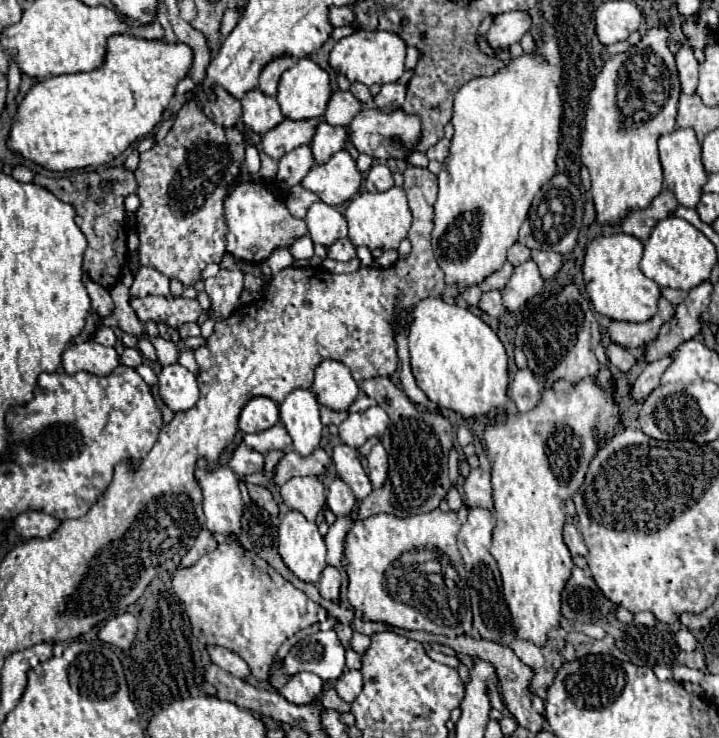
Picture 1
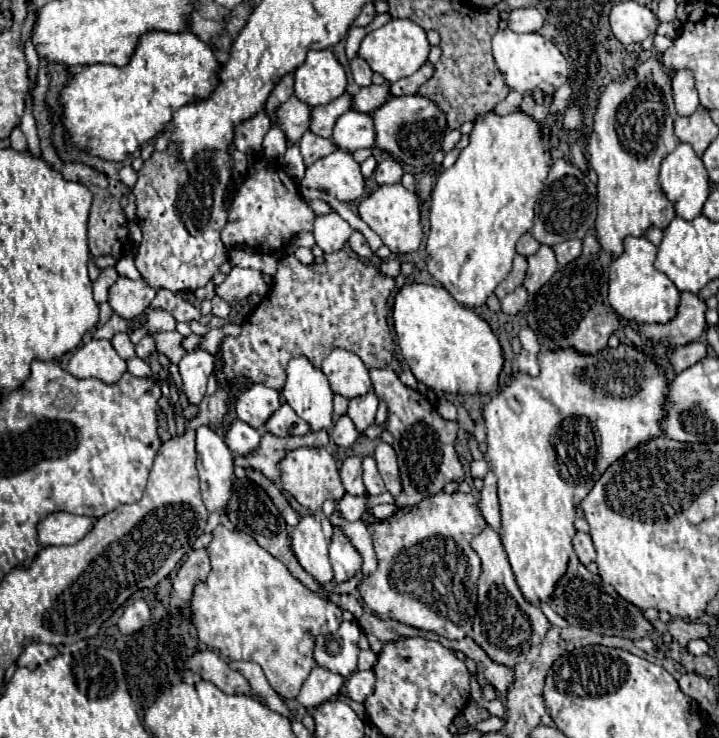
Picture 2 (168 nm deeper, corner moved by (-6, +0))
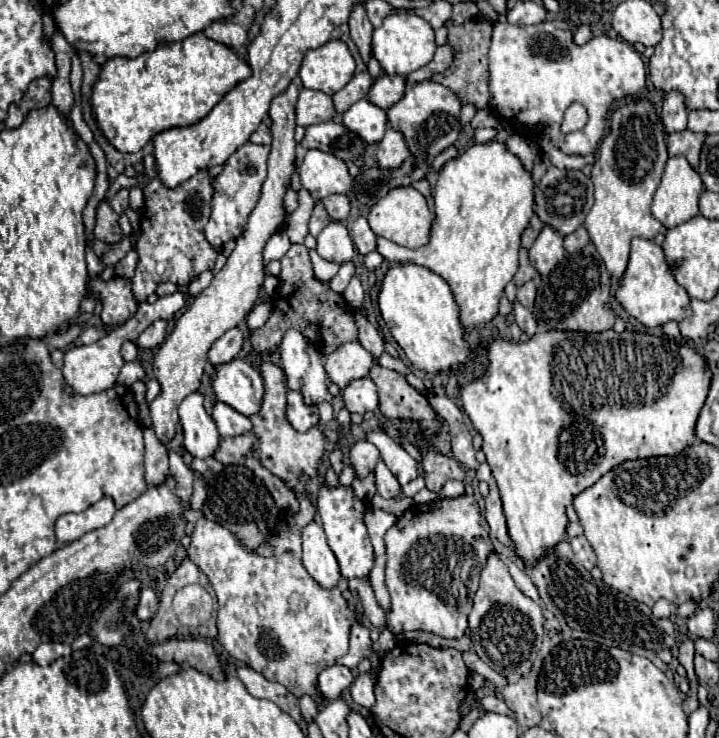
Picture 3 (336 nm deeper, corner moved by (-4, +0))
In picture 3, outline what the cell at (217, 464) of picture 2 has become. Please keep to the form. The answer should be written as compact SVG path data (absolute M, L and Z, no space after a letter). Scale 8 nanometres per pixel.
M194 392L182 400L178 406L180 424L184 428L184 446L186 450L200 460L212 458L220 448L220 434L216 422L206 414L202 406L202 394Z

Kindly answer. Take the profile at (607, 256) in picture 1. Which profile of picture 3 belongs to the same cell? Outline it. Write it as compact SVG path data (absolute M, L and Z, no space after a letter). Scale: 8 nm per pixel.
M632 238L630 260L616 290L616 302L626 310L628 316L636 318L648 328L662 326L670 320L680 322L690 316L690 296L682 286L678 286L678 282L668 272L662 248L652 240L644 238Z

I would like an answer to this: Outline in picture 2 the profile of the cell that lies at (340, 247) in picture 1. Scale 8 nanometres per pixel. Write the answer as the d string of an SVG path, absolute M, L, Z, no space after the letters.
M354 232L354 234L350 236L348 244L350 244L352 252L354 252L354 254L358 254L362 260L370 260L370 258L372 258L372 250L370 250L370 246L368 246L366 238L362 236L362 232Z

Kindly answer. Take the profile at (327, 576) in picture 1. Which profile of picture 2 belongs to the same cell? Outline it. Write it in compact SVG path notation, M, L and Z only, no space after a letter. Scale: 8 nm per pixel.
M334 526L330 540L330 560L334 568L334 582L346 582L352 572L360 572L362 568L362 554L338 526Z

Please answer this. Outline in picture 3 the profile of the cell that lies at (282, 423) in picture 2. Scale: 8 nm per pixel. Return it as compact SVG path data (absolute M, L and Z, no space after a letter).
M288 392L288 406L286 406L286 418L292 424L294 430L306 432L312 426L318 424L318 408L316 406L306 406L302 402L302 394L298 392Z

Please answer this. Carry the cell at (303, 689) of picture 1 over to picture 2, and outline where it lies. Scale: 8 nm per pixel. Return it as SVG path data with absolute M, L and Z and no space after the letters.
M318 666L306 678L306 682L304 682L300 694L296 696L296 700L304 708L316 708L322 702L334 698L340 692L342 684L344 684L344 678L340 674L324 670L322 666Z

